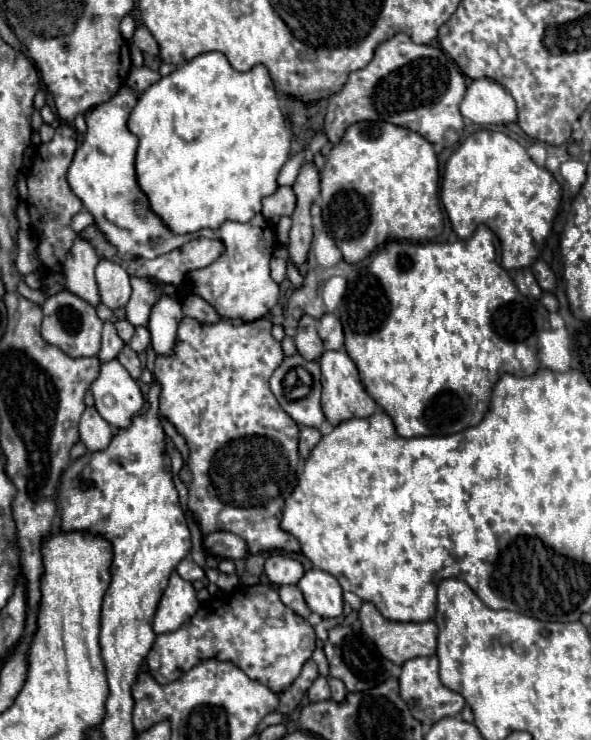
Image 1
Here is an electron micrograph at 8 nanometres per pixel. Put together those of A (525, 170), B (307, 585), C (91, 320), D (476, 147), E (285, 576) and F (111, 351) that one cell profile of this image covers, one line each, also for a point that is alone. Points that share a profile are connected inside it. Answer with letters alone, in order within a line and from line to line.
A D
B
C
E
F

